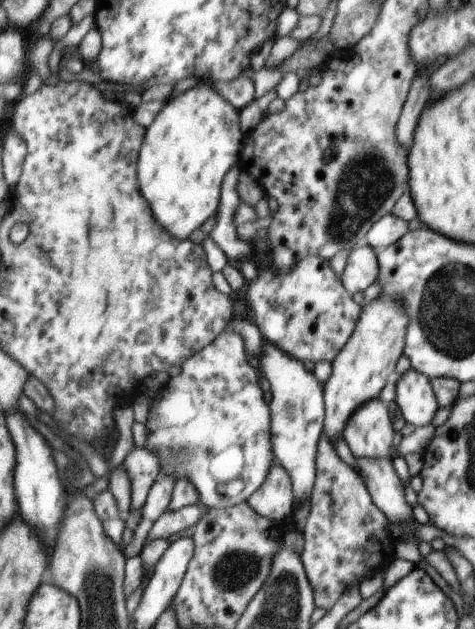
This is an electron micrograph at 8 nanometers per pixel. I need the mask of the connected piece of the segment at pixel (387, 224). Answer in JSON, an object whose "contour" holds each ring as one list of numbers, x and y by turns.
{"contour":[[387,214,374,222,372,228,365,237,366,243,373,251,379,252,396,242,406,234,408,222,394,215]]}

